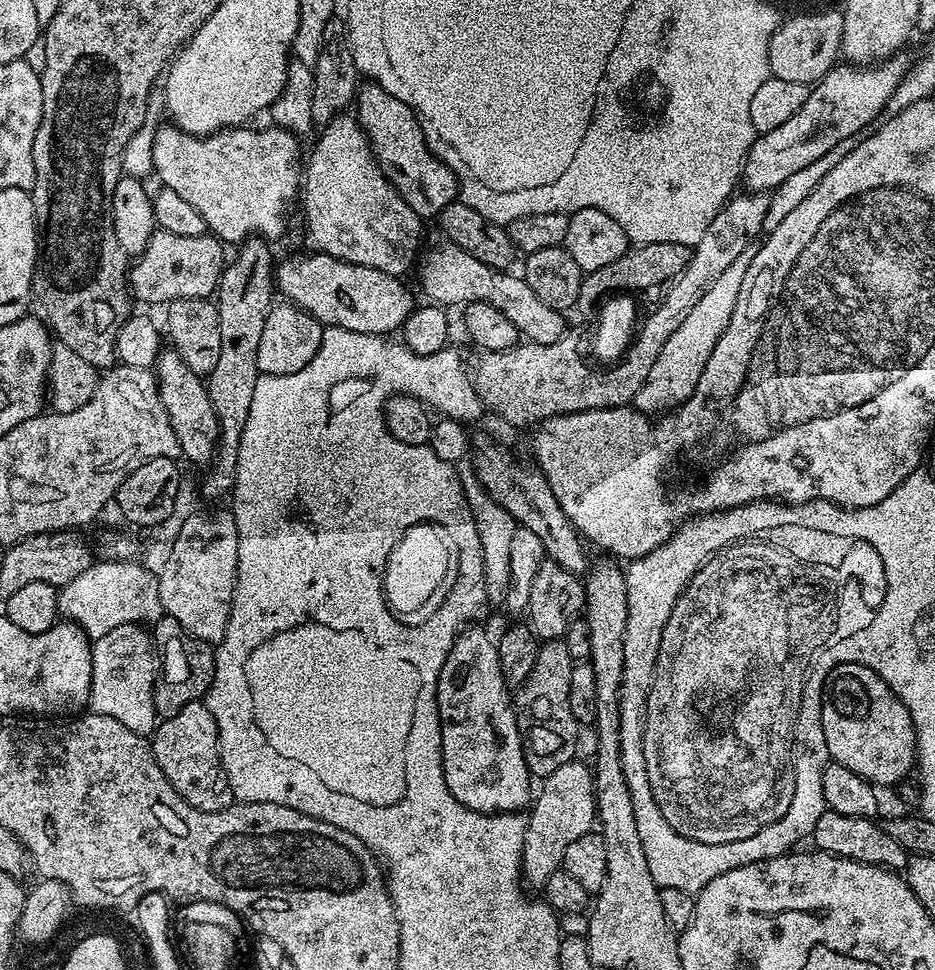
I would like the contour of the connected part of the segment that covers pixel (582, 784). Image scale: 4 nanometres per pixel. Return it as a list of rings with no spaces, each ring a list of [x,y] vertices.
[[[574,758],[566,766],[558,766],[554,774],[543,777],[538,795],[531,801],[527,813],[526,834],[524,835],[524,867],[522,880],[525,885],[533,884],[536,890],[543,889],[550,874],[561,871],[564,855],[570,846],[587,832],[597,827],[596,777],[593,769]]]

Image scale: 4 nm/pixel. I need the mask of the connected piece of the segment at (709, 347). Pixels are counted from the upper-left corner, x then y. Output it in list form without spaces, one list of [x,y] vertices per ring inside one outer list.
[[[759,243],[748,244],[746,250],[742,250],[742,254],[738,254],[738,258],[734,258],[734,262],[730,262],[727,270],[717,278],[714,286],[710,286],[710,290],[702,294],[698,306],[694,306],[690,314],[686,314],[686,322],[682,322],[682,326],[678,326],[678,330],[670,334],[670,342],[662,346],[662,354],[658,354],[654,370],[650,370],[642,390],[638,390],[634,404],[639,411],[645,414],[664,414],[679,408],[690,398],[690,394],[698,386],[700,375],[704,372],[718,338],[722,338],[734,314],[734,306],[738,302],[738,294],[746,278],[746,270],[750,270],[750,262],[754,262],[754,254],[758,254],[759,249]]]

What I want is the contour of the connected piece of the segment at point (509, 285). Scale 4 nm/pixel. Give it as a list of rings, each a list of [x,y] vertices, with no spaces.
[[[433,232],[425,237],[416,263],[420,268],[420,286],[429,301],[444,308],[473,304],[474,301],[486,302],[501,310],[518,327],[521,337],[531,344],[552,345],[567,333],[565,313],[547,306],[521,275],[488,267],[456,243],[450,242],[443,232]]]

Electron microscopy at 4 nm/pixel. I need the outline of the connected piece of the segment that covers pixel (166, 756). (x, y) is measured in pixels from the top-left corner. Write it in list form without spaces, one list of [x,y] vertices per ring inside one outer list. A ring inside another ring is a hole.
[[[203,699],[182,706],[182,710],[178,710],[178,714],[163,717],[151,734],[150,743],[158,766],[162,766],[162,774],[166,774],[170,786],[174,786],[174,790],[178,790],[178,794],[182,798],[186,798],[186,802],[190,802],[190,806],[194,806],[198,810],[217,812],[226,810],[234,803],[228,780],[224,777],[224,768],[220,765],[220,731],[214,722],[214,714],[210,714],[208,705]]]

